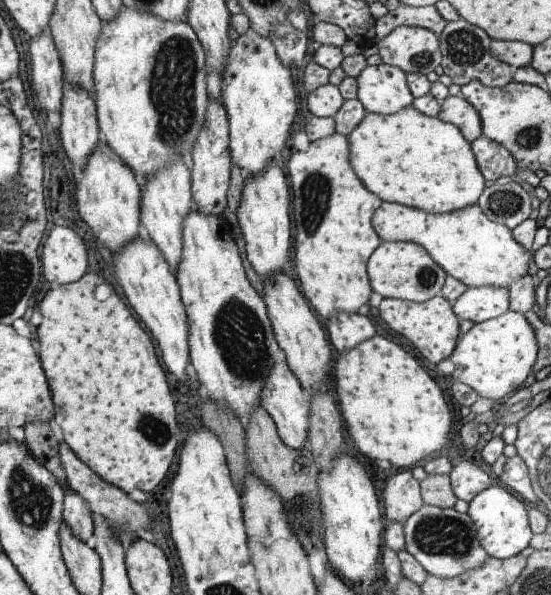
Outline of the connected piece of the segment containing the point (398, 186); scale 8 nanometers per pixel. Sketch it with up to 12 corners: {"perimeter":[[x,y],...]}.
{"perimeter":[[367,111],[347,139],[383,201],[444,214],[486,179],[461,130]]}

